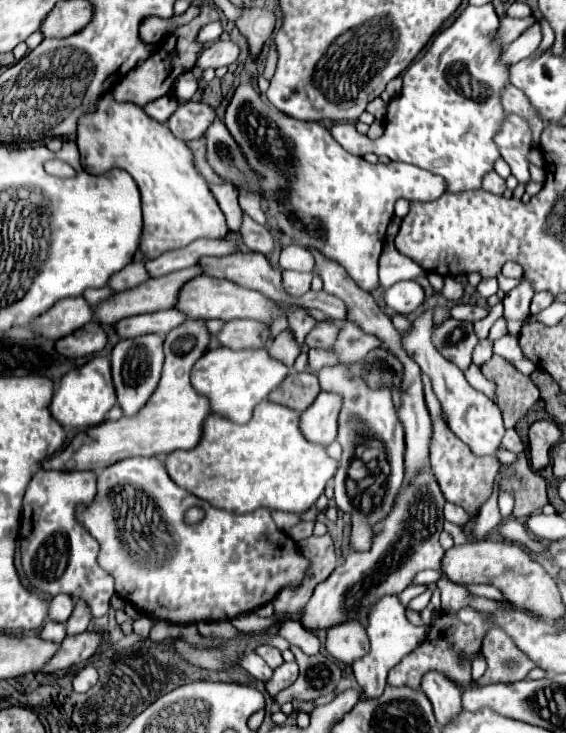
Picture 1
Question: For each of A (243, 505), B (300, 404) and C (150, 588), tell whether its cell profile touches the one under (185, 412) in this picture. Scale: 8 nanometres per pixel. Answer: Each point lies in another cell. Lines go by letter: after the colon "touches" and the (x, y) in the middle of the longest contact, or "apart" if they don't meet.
A: touches (195, 445)
B: apart
C: touches (128, 458)

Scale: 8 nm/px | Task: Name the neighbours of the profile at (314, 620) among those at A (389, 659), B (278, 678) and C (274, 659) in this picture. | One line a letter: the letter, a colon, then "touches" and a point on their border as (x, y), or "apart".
A: touches (376, 601)
B: apart
C: apart

